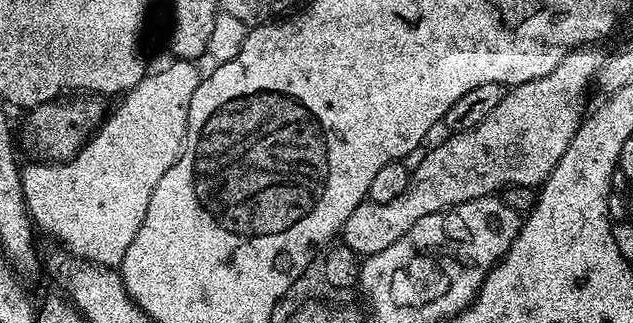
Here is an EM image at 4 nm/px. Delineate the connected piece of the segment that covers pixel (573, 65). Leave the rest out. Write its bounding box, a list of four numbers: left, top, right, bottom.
[342,45,605,257]

